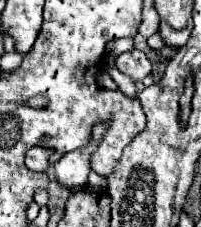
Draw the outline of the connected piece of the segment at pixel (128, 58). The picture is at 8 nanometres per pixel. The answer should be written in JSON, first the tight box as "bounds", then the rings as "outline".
{"bounds":[115,49,151,81],"outline":[[[131,49],[127,53],[121,53],[115,61],[115,65],[127,73],[133,81],[141,81],[145,75],[151,73],[151,63],[147,59],[147,55],[143,51],[137,51],[137,49]]]}

